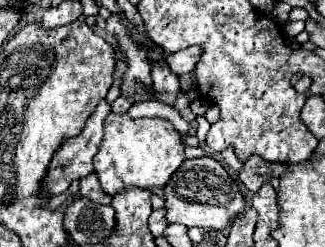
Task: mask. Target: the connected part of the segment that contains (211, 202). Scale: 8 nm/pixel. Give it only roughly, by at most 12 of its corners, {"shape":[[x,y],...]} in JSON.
{"shape":[[211,156],[185,160],[165,192],[169,222],[225,230],[245,198]]}

